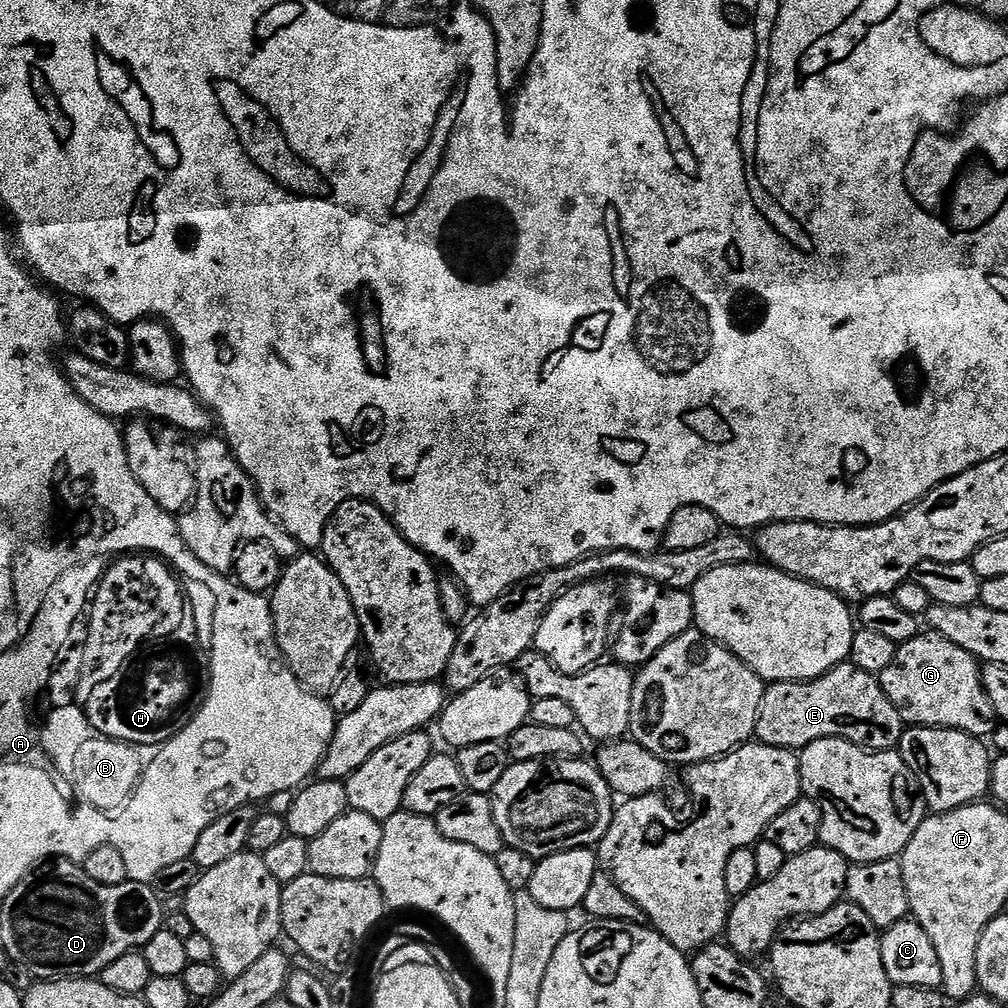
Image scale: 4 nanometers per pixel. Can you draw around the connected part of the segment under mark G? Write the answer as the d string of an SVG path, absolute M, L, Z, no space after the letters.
M924 630L899 645L894 662L878 679L905 725L953 728L977 738L991 737L996 729L998 717L984 689L981 665L975 656L962 650L962 646L954 646L940 632Z

